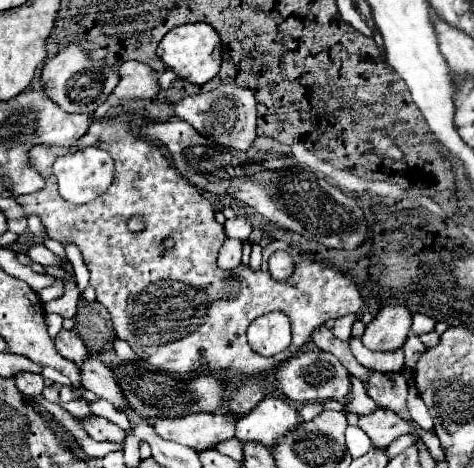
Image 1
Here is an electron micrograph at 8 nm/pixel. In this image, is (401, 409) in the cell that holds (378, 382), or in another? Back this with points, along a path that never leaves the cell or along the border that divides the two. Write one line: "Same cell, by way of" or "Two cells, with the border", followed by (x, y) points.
Same cell, by way of (388, 393)

